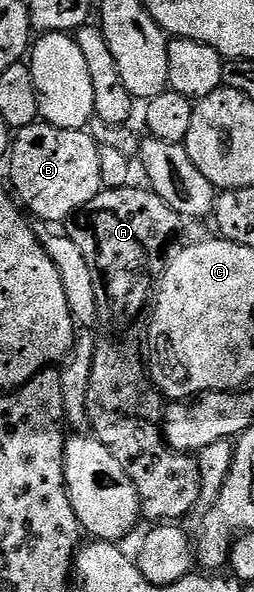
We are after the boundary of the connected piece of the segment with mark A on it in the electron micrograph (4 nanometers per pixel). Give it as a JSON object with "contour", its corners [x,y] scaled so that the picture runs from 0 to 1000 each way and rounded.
{"contour":[[[496,316],[488,319],[417,319],[402,318],[398,328],[343,348],[343,360],[366,365],[366,394],[382,399],[382,441],[374,434],[374,461],[390,470],[382,475],[382,541],[390,544],[390,568],[382,569],[382,591],[374,593],[374,613],[358,627],[358,654],[343,654],[343,701],[350,703],[346,723],[366,725],[362,736],[378,743],[406,748],[406,755],[421,755],[421,762],[437,762],[437,769],[453,769],[453,775],[469,775],[469,784],[484,789],[484,796],[500,796],[500,802],[516,809],[516,816],[531,816],[531,829],[555,845],[555,872],[587,883],[697,883],[728,873],[776,853],[776,845],[791,840],[791,792],[776,787],[780,774],[740,765],[693,765],[681,758],[650,750],[650,735],[642,720],[650,716],[650,693],[657,689],[654,672],[630,657],[602,649],[591,632],[579,628],[579,610],[555,605],[555,590],[539,583],[520,583],[488,563],[535,546],[555,535],[555,527],[591,520],[594,510],[610,502],[610,476],[630,470],[642,459],[642,436],[654,432],[650,412],[709,390],[720,380],[720,370],[673,348],[642,336],[626,336],[626,329],[583,316],[559,319],[524,319],[528,316]]]}

